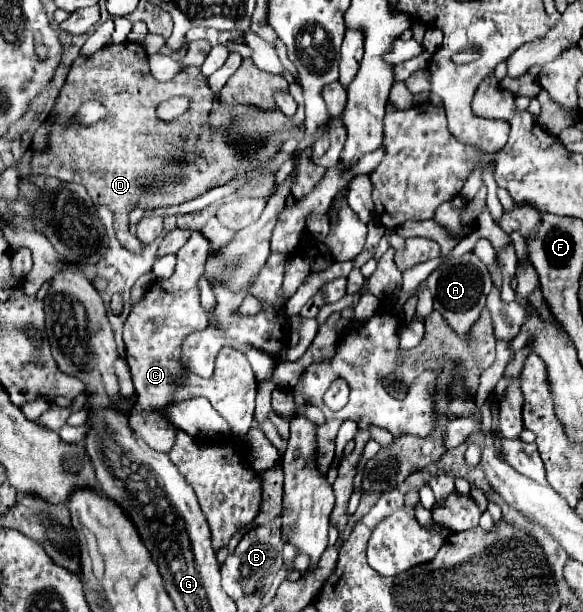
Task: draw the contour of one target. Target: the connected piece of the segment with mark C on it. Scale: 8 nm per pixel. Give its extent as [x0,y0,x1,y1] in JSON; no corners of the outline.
[124,232,256,452]

